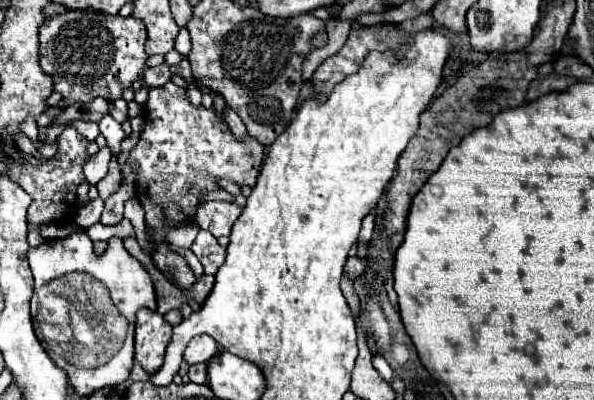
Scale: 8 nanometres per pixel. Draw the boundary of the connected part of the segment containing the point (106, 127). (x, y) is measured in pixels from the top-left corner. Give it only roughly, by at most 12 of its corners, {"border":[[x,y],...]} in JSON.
{"border":[[110,114],[98,122],[112,156],[120,154],[126,138],[120,122]]}

